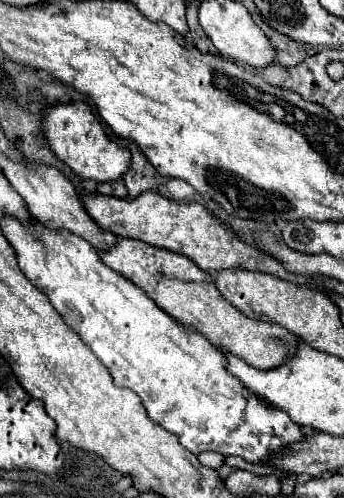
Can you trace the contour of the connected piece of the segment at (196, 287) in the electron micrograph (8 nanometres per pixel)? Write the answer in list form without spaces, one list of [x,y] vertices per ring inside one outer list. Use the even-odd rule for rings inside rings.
[[[117,237],[117,243],[99,255],[107,267],[111,267],[113,271],[121,273],[125,279],[141,287],[165,313],[169,313],[183,325],[195,327],[213,345],[239,355],[249,365],[259,369],[271,369],[281,365],[285,357],[295,353],[297,335],[289,333],[281,325],[251,319],[239,309],[235,309],[231,303],[227,303],[219,295],[219,291],[215,289],[213,277],[201,271],[185,255],[179,255],[167,249],[157,249],[143,241],[123,239],[123,237]]]

